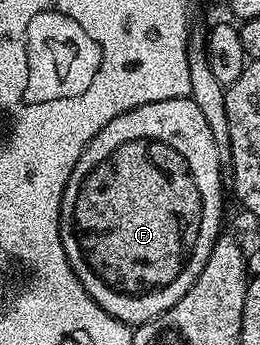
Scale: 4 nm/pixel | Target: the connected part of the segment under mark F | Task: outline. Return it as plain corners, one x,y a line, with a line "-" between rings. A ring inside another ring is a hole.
173,98
172,100
156,100
152,104
144,104
140,108
132,108
116,120
104,124
100,132
84,148
80,160
72,168
72,172
66,181
66,187
62,193
62,203
58,209
58,235
64,248
64,256
72,268
74,275
84,286
84,292
100,304
108,316
125,322
131,327
137,328
143,322
158,318
172,304
176,304
192,288
192,284
200,276
204,264
214,247
214,241
220,237
218,230
222,226
222,189
224,183
220,172
220,160
216,152
216,143
212,138
211,129
204,120
193,100
189,98

